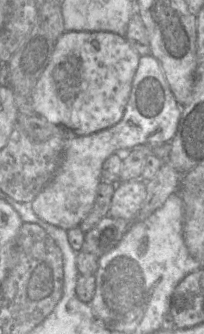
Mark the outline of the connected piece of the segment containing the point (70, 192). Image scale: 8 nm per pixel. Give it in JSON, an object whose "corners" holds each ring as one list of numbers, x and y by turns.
{"corners":[[150,55,140,56,132,81,130,96,122,119,107,129,86,136,70,136,66,139,61,163,52,179,31,202,34,213,43,221,66,231,80,225,91,211,101,182,103,162,114,153,124,154,136,146,169,143,178,128,182,108,171,92,159,61]]}

